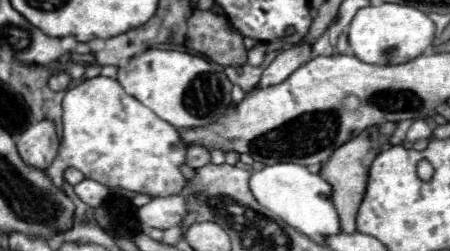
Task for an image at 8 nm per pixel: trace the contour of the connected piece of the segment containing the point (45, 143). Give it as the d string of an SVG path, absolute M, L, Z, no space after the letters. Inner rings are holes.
M40 120L36 124L30 124L16 140L20 158L38 168L48 168L52 160L58 154L60 140L56 136L56 126L50 120ZM50 150L50 156L48 156Z

